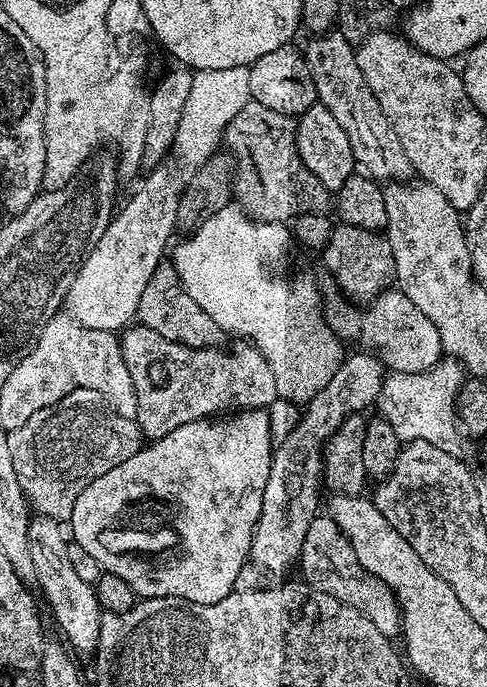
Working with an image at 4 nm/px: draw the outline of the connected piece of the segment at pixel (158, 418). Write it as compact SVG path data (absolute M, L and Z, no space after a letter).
M129 326L123 329L119 341L126 370L130 370L130 382L134 382L134 419L140 427L141 437L149 441L170 434L170 430L178 430L178 426L186 426L186 422L212 418L217 414L228 414L233 410L264 410L269 407L267 404L277 403L274 370L270 370L262 353L251 342L236 342L238 344L229 352L223 352L223 347L220 346L191 348L178 342L170 342L162 338L162 334L154 334L154 330L143 326Z

